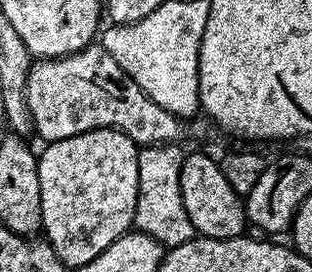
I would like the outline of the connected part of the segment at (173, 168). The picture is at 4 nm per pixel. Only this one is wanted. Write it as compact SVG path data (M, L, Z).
M164 144L162 146L145 146L139 152L139 167L137 168L139 187L137 188L137 208L133 226L138 233L153 236L153 240L157 240L165 248L180 246L190 238L196 237L193 224L185 212L185 200L181 200L181 164L185 154L179 149L178 145Z

